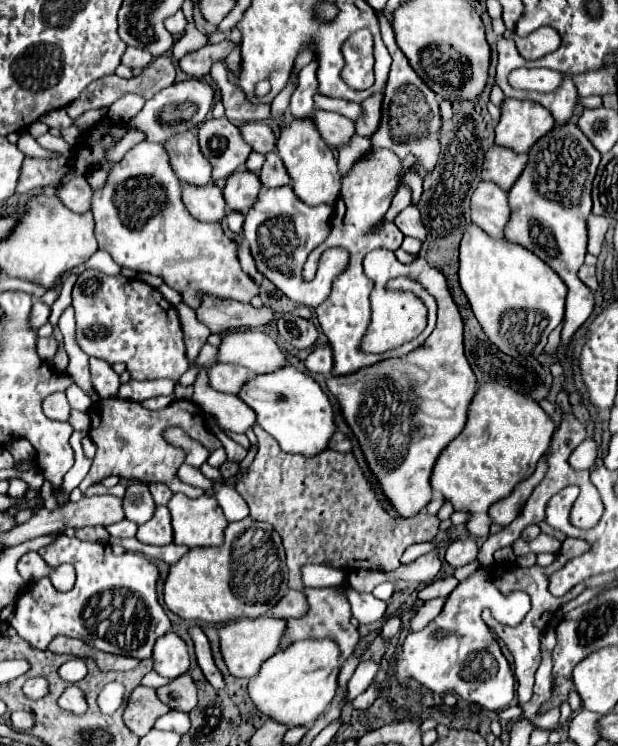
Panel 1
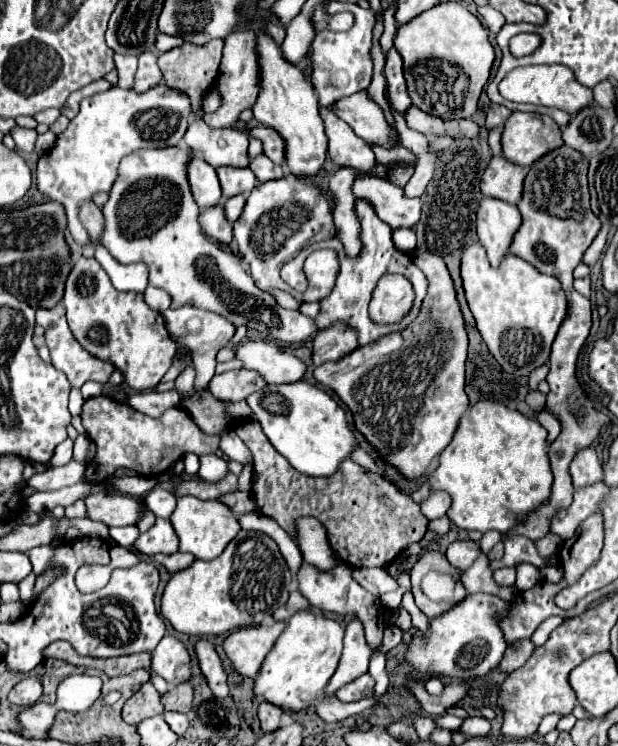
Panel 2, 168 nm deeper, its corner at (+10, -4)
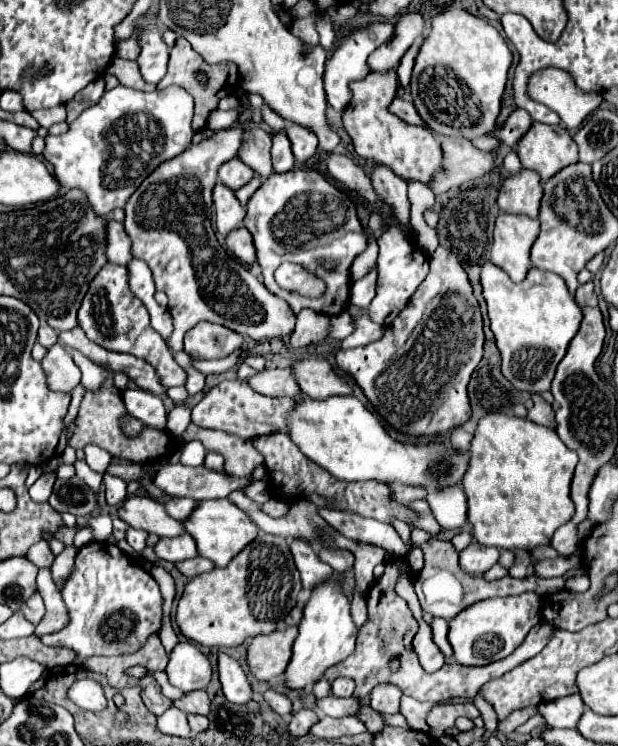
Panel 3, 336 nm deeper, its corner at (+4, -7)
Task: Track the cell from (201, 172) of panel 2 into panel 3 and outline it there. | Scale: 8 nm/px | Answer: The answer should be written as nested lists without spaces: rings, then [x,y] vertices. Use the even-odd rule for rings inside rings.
[[[219,181],[213,187],[213,207],[217,217],[217,229],[221,235],[227,235],[229,231],[237,229],[243,223],[245,209],[239,205],[235,193],[231,193]]]

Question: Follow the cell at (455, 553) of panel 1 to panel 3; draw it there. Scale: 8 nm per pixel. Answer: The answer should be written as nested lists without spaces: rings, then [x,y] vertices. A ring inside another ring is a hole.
[[[475,541],[459,553],[459,565],[469,575],[483,575],[489,567],[497,563],[497,559],[499,559],[497,547],[483,547]]]

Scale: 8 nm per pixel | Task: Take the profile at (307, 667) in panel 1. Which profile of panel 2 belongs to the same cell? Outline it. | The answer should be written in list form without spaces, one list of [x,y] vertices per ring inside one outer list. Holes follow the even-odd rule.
[[[297,612],[287,622],[287,628],[265,658],[261,674],[255,678],[255,696],[295,712],[311,706],[311,702],[329,682],[329,676],[333,676],[337,670],[343,648],[343,632],[345,628],[337,620],[327,618],[323,612]]]

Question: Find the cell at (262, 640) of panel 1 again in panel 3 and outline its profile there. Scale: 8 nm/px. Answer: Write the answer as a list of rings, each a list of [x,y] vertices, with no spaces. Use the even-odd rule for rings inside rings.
[[[287,627],[283,631],[253,637],[253,641],[247,647],[247,663],[251,673],[261,681],[283,675],[291,659],[291,645],[295,637],[297,627]]]

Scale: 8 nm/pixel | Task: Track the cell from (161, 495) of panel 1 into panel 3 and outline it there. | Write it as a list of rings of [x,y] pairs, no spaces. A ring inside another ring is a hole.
[[[165,497],[161,503],[163,507],[167,507],[167,515],[179,521],[185,521],[197,505],[195,499],[179,499],[179,497]]]

